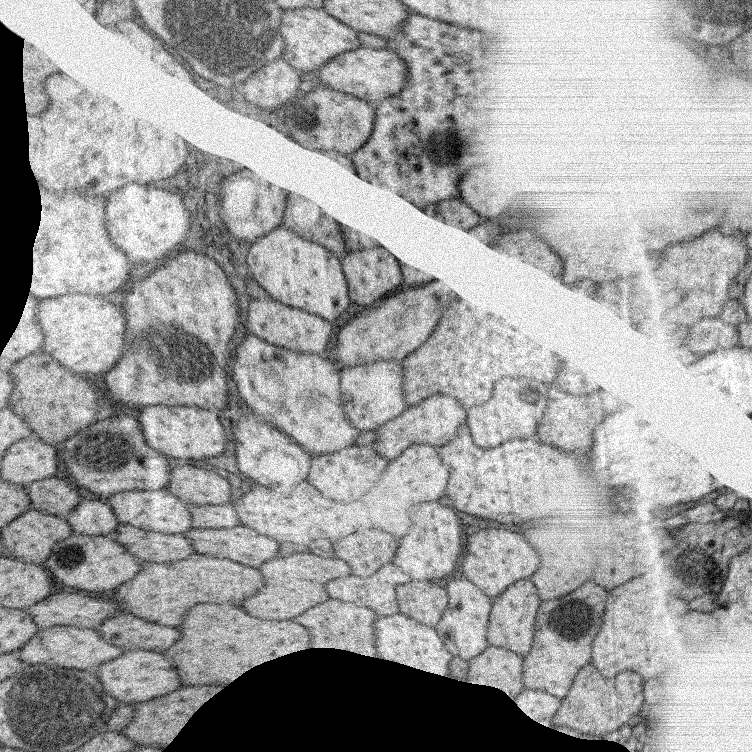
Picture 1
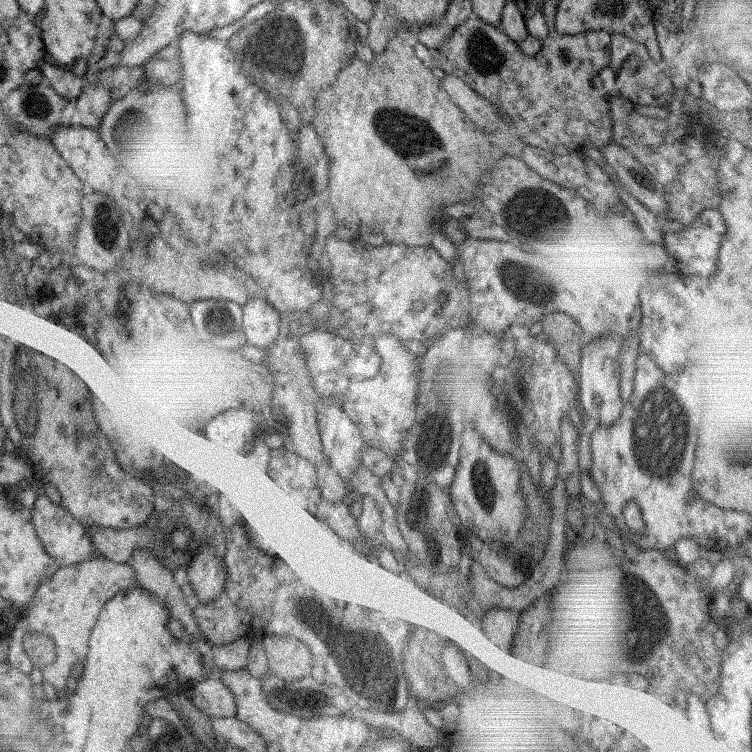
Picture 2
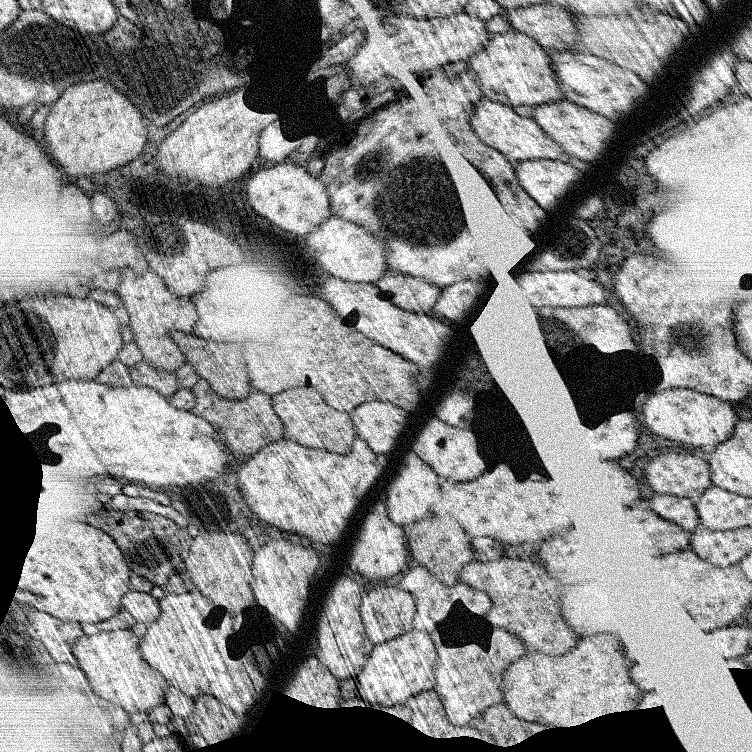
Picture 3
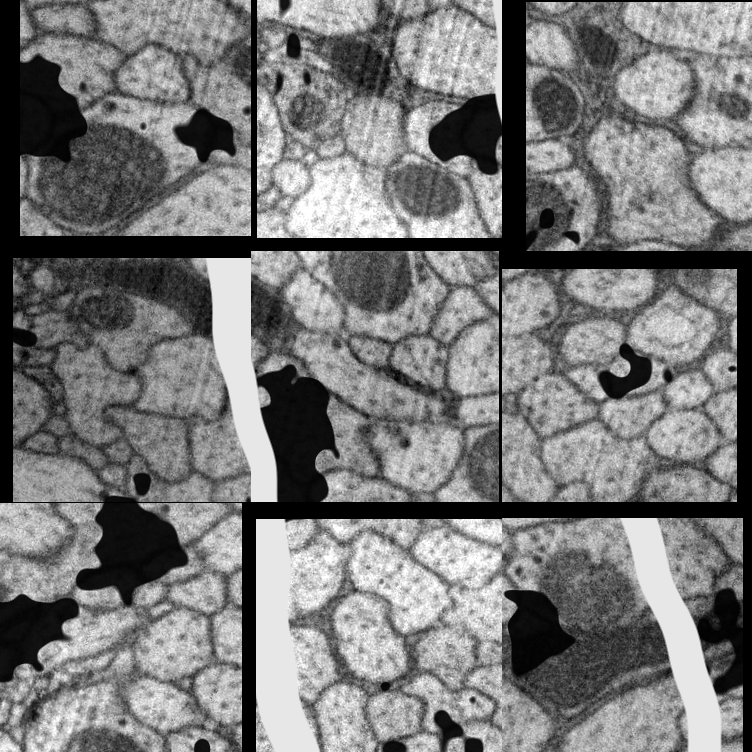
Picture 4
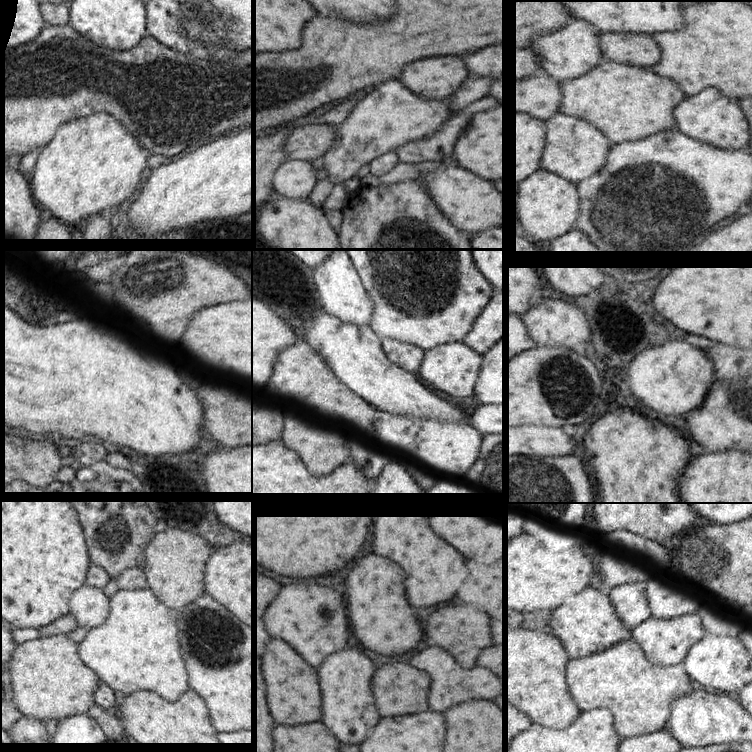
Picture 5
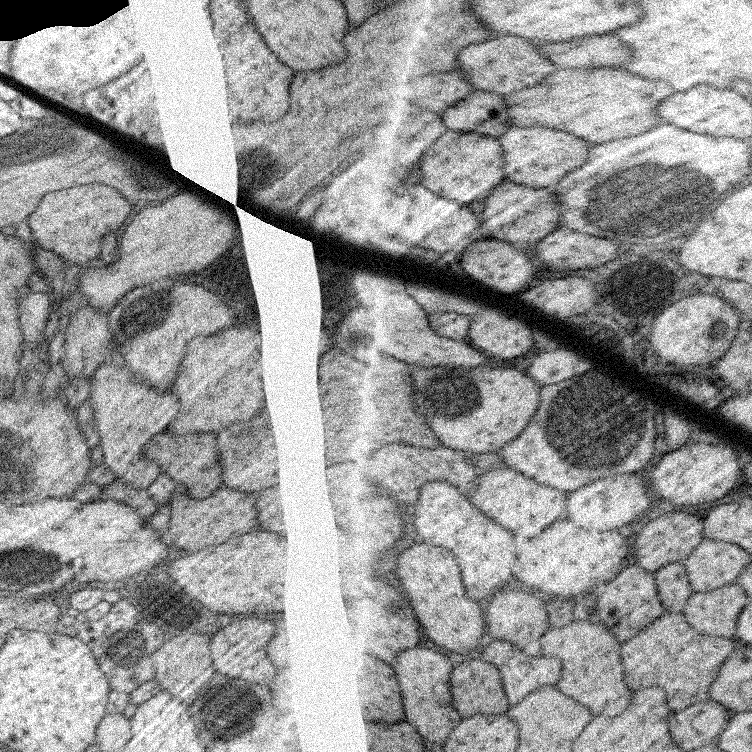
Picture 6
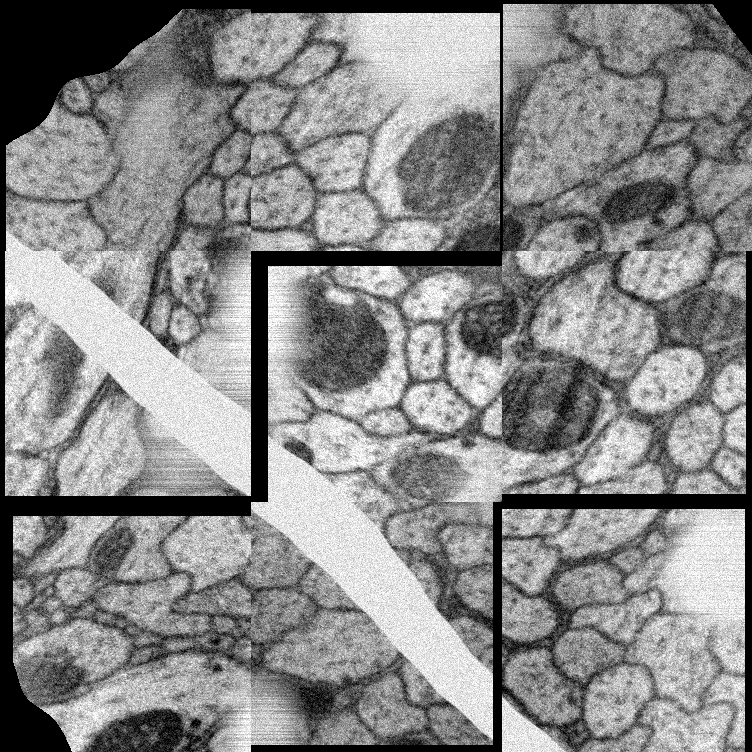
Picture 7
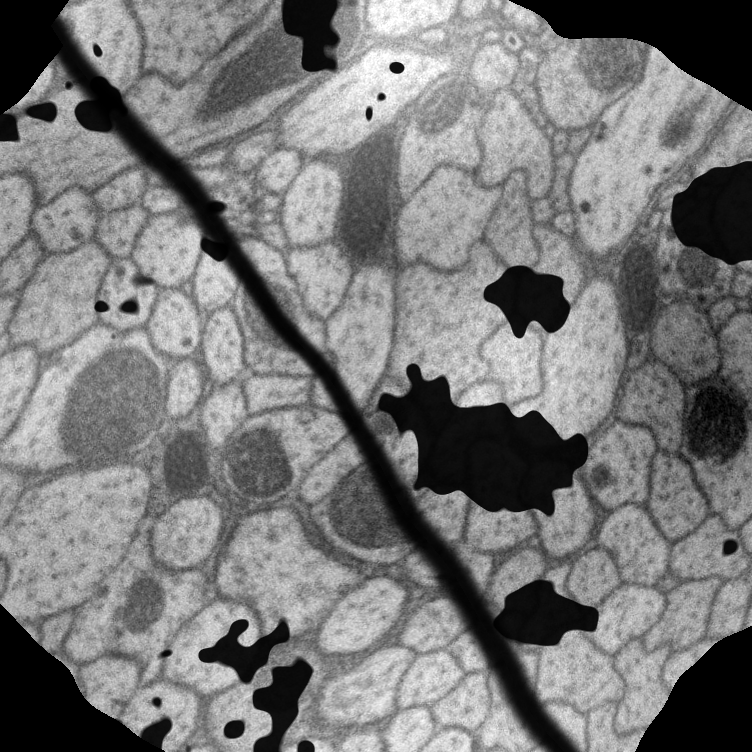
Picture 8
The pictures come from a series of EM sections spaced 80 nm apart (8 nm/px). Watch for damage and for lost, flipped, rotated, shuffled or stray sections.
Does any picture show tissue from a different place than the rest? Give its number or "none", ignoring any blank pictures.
2

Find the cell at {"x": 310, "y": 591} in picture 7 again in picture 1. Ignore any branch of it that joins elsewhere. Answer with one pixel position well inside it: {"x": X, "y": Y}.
{"x": 512, "y": 410}

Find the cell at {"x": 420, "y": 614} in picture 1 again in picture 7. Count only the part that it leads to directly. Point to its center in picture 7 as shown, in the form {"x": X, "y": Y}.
{"x": 583, "y": 653}

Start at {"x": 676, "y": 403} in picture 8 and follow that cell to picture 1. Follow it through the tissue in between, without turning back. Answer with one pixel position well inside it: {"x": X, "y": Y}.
{"x": 565, "y": 563}

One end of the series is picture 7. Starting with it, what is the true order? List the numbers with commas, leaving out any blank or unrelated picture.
7, 6, 8, 5, 4, 3, 1

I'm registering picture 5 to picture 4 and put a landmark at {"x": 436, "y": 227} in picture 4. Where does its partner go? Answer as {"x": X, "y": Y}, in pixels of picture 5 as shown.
{"x": 221, "y": 679}

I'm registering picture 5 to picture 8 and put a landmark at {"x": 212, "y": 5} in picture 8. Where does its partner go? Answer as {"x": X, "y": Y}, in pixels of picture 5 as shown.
{"x": 218, "y": 5}

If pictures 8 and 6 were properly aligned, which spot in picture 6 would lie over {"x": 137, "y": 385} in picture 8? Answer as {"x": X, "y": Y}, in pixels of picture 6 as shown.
{"x": 626, "y": 206}

